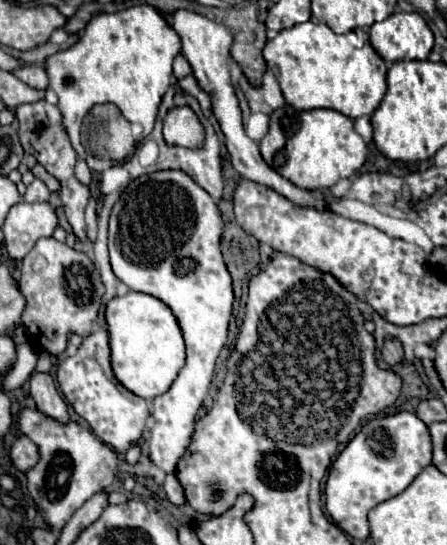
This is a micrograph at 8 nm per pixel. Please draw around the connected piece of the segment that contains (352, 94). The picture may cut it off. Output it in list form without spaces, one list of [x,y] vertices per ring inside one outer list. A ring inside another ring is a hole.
[[[321,22],[297,24],[269,40],[263,56],[269,70],[279,78],[287,104],[297,110],[333,108],[349,118],[359,118],[373,114],[387,90],[387,66],[373,50],[369,34],[361,28],[339,36]]]

